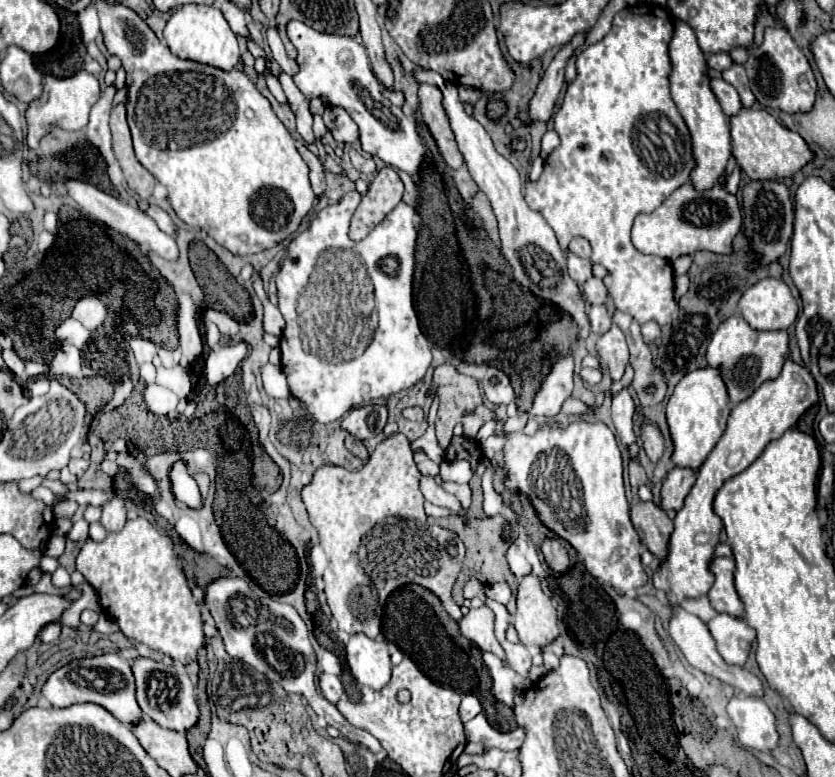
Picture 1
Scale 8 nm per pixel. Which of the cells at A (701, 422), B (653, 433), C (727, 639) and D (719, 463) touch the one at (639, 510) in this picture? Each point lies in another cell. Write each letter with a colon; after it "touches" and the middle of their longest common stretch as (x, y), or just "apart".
A: apart
B: apart
C: apart
D: touches (668, 543)

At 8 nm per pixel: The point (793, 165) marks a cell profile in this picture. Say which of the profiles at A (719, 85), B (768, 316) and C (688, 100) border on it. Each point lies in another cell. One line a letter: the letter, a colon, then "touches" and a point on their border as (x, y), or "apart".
A: touches (736, 113)
B: apart
C: touches (730, 137)

